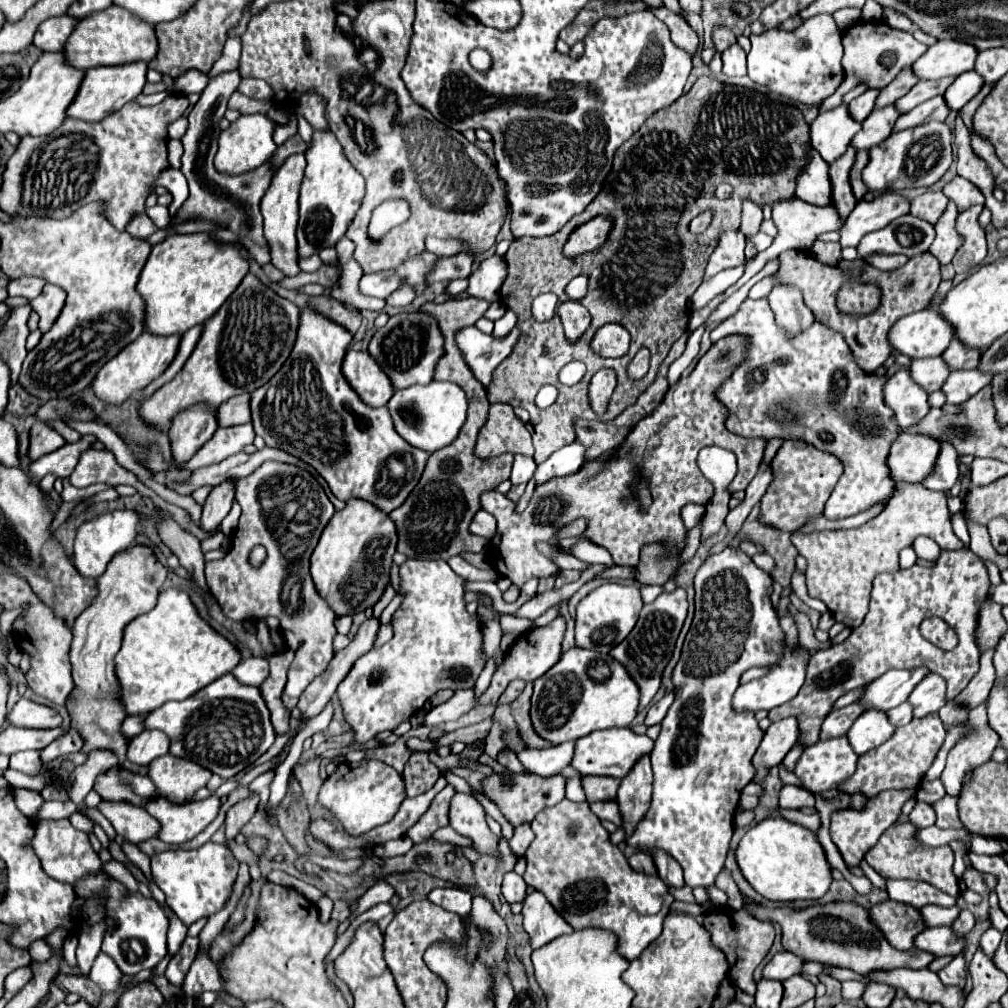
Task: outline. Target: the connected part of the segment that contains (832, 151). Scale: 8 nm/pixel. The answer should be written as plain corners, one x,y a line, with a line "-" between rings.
847,105
833,111
819,113
811,123
811,147
831,165
849,147
851,137
861,129
861,125
849,119

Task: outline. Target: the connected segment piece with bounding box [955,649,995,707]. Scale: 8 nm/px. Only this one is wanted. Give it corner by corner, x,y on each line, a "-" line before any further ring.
987,649
979,659
979,675
973,677
971,685
965,689
965,693
959,697
955,697
955,701
965,703
967,707
977,707
979,703
983,703
995,683
995,667
993,667
994,650

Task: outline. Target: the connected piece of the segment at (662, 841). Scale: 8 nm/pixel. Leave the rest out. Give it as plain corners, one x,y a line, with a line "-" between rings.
725,547
721,553
717,555
711,555
709,559
705,559
705,563
699,567
697,575
695,575
695,617
693,617
693,629
689,629
687,633
687,639
685,639
685,645
683,645
683,653
681,653
681,659
673,671
673,683
675,683
675,703
671,705
667,717
661,721
663,729
661,729
661,735
657,737
655,741
655,747
653,747
653,755
651,755
651,765
653,765
653,801
651,801
651,807
647,811
647,815
641,819
641,823
637,825
637,829
633,831
633,835
627,839
627,845
633,847
635,851
639,853
645,853
645,855
653,855
653,851
665,851
669,857
673,857
681,867
683,867
683,873
685,873
685,883
689,887
707,887
707,885
713,885
715,877
719,875
719,871
723,869
723,861
725,861
725,855
727,855
727,849
729,849
729,841
731,841
731,835
733,835
733,817
735,817
735,809
737,809
737,803
739,803
739,795
741,795
741,789
755,777
757,769
753,767
753,755
763,739
763,729
759,727
759,721
755,719
755,713
737,713
733,709
733,693
737,691
739,687
739,677
749,669
749,667
761,667
765,663
773,663
773,659
777,659
777,643
781,643
781,639
785,637
781,627
779,627
779,621
777,621
777,611
771,603
771,593
773,593
773,579
769,573
761,571
753,559
749,555
745,555
741,549
735,549
735,547

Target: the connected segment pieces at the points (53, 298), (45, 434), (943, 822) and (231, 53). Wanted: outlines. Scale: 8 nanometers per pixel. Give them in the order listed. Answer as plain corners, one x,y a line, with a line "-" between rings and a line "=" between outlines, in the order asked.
45,285
43,291
41,291
41,295
35,297
35,299
31,299
29,305
33,307
33,311
39,313
39,317
41,317
39,319
39,329
43,333
49,331
49,327
53,325
53,321
61,313
61,309
65,305
65,297
67,297
67,293
61,287
57,287
57,285
=
35,423
31,427
29,435
31,437
29,437
27,457
33,459
33,461
51,453
51,451
55,451
55,449
59,449
65,443
65,439
57,431
53,431
51,427
45,427
45,423
=
946,794
933,804
935,813
937,813
937,823
935,823
937,827
941,827
941,829
965,829
965,825
959,821
957,802
958,797
=
233,37
225,43
223,47
223,57
219,57
219,61
213,65
213,69
207,73
209,77
215,77
223,71
231,71
231,69
237,69
239,65
239,53
241,53
241,43
239,43
239,37

